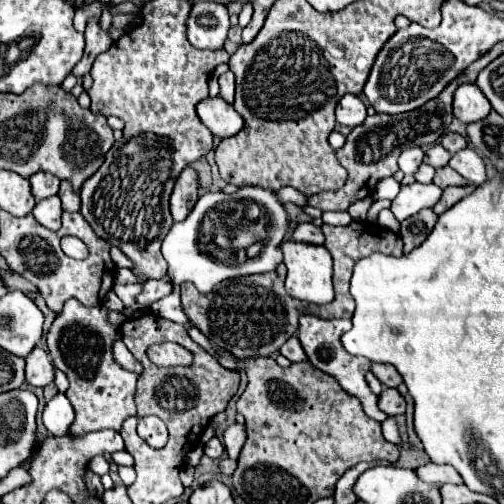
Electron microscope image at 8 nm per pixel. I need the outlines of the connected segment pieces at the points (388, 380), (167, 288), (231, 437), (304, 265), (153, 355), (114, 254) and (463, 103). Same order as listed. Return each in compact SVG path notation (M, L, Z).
M372 364L372 372L374 376L388 388L396 388L398 384L402 384L402 376L398 374L398 370L390 364Z
M164 276L160 280L148 280L144 284L144 290L136 296L136 302L142 304L142 306L150 306L156 300L164 298L166 294L170 294L170 292L172 292L172 280L170 280L170 276Z
M232 424L224 430L224 448L226 448L226 454L228 458L236 460L242 446L244 446L244 440L246 440L246 430L242 424Z
M284 240L280 244L280 252L284 256L284 264L288 268L286 276L286 292L302 302L310 304L328 304L334 300L334 288L332 288L332 256L324 246L314 244L302 244Z
M174 342L154 344L152 348L148 348L148 358L152 364L162 366L162 368L192 364L192 352L184 350L180 344L174 344Z
M112 246L110 248L110 256L112 261L114 262L116 268L128 268L131 269L133 264L126 258L126 255L116 248L116 246Z
M460 84L454 92L454 116L464 122L472 124L480 118L486 118L490 112L488 98L480 92L476 84Z

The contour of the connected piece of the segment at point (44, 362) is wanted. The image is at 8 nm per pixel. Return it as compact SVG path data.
M36 346L26 356L26 382L30 386L44 388L52 380L54 380L54 366L52 366L48 354L40 346Z

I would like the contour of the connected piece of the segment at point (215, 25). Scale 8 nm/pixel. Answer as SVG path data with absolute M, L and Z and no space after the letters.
M200 2L192 6L188 18L188 40L200 50L220 50L228 38L230 18L220 2Z

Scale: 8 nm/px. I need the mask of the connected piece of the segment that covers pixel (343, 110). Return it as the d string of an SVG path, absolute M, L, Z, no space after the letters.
M346 94L338 106L336 106L336 120L344 126L360 126L366 118L366 106L362 104L362 100L354 94Z

